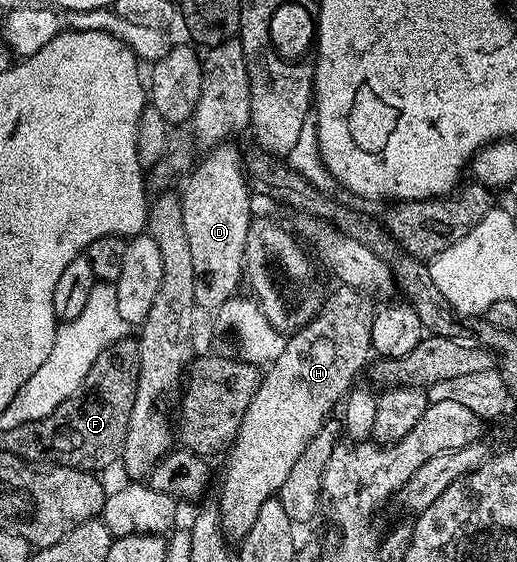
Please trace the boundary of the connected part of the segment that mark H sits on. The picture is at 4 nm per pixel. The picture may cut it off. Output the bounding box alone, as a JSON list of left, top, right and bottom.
[218,285,377,540]

